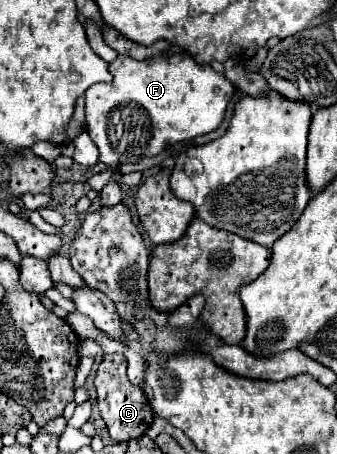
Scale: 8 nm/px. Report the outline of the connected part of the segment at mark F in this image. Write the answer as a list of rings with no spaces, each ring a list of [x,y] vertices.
[[[187,53],[153,57],[145,61],[119,55],[113,63],[109,63],[109,71],[113,75],[111,83],[93,85],[85,93],[87,133],[99,147],[99,161],[103,165],[135,165],[141,159],[159,155],[163,149],[175,143],[183,143],[215,131],[225,119],[227,105],[235,93],[235,85],[225,75],[215,73],[211,65],[195,63],[195,59]]]

